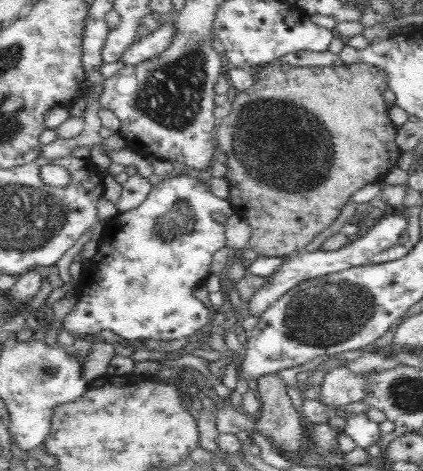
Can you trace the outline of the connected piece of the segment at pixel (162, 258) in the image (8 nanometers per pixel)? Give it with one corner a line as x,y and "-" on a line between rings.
179,173
162,178
140,206
118,213
109,220
96,255
89,260
75,286
77,302
63,319
63,328
73,338
93,341
102,330
111,330
131,341
147,338
177,340
205,330
213,312
193,295
193,290
202,286
209,276
213,254
226,246
226,226
215,221
215,212
223,212
226,216
234,214
229,200
214,196
200,179

